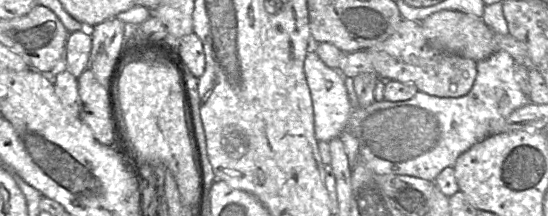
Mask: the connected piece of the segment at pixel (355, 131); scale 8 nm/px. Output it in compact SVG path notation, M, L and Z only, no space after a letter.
M311 49L304 72L312 98L315 137L329 142L349 131L358 141L360 158L375 174L405 175L433 182L462 153L501 132L507 117L530 101L515 80L515 65L508 52L498 51L477 62L472 89L462 97L437 97L418 91L409 100L374 101L368 107L353 108L342 73L326 66Z

